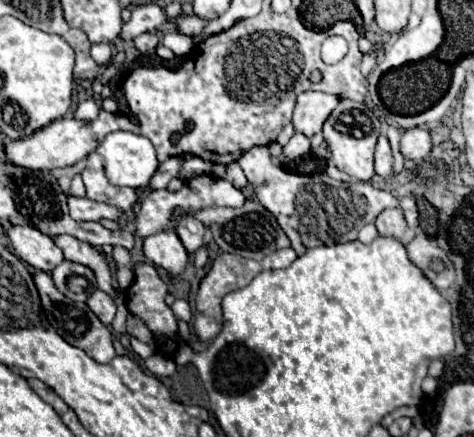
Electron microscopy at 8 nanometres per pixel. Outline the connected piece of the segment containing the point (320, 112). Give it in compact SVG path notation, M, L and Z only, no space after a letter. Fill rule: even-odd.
M322 91L300 93L296 101L294 117L292 117L296 131L308 137L312 137L314 133L320 133L324 121L328 119L328 115L334 111L338 103L340 99L330 93L322 93Z

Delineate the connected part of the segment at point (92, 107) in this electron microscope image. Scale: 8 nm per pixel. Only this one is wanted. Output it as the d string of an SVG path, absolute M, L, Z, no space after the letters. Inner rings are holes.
M88 99L88 101L82 101L82 103L78 105L78 109L76 109L74 117L76 117L76 119L86 119L86 121L92 121L92 119L96 119L98 111L100 111L100 107L96 105L92 99Z

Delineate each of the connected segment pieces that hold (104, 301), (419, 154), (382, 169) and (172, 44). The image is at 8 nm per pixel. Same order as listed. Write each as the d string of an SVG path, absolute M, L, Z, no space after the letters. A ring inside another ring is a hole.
M96 289L96 291L88 297L86 303L88 303L88 307L98 315L98 319L100 319L102 323L106 323L106 325L112 323L114 315L116 315L116 305L114 305L114 301L112 301L112 297L110 297L108 293Z
M415 126L414 128L403 130L402 141L400 141L400 151L404 157L420 161L430 155L432 151L432 135L428 129Z
M386 135L378 137L378 145L376 145L376 173L386 177L392 171L392 149L390 149L390 141Z
M166 33L164 35L164 45L170 47L178 57L184 57L192 51L194 43L192 43L192 37L182 37L178 33Z

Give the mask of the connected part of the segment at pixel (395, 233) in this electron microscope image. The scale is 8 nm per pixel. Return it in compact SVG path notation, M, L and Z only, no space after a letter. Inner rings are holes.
M384 209L378 217L376 217L376 229L380 235L392 235L396 239L402 239L406 233L406 219L402 209Z

